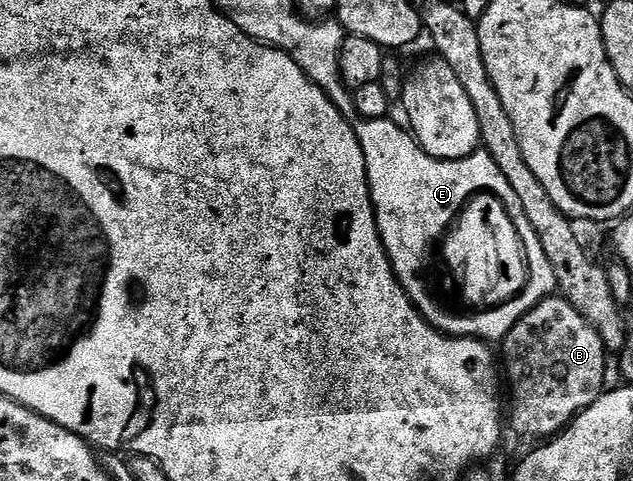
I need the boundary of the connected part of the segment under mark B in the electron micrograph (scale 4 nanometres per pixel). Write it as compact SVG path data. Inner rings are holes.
M559 294L545 297L537 303L532 310L528 311L527 314L525 314L505 336L505 339L501 342L501 347L503 347L503 354L501 353L503 366L504 369L505 366L507 368L507 374L505 373L507 386L508 389L509 386L511 388L511 412L509 414L508 411L507 420L508 423L510 420L514 432L525 438L539 438L538 440L541 440L557 435L561 429L568 427L568 424L573 420L574 416L580 413L587 406L593 405L606 389L607 384L605 384L605 378L607 376L607 358L609 358L608 349L605 347L602 339L599 338L599 334L595 328L591 326L591 324Z

